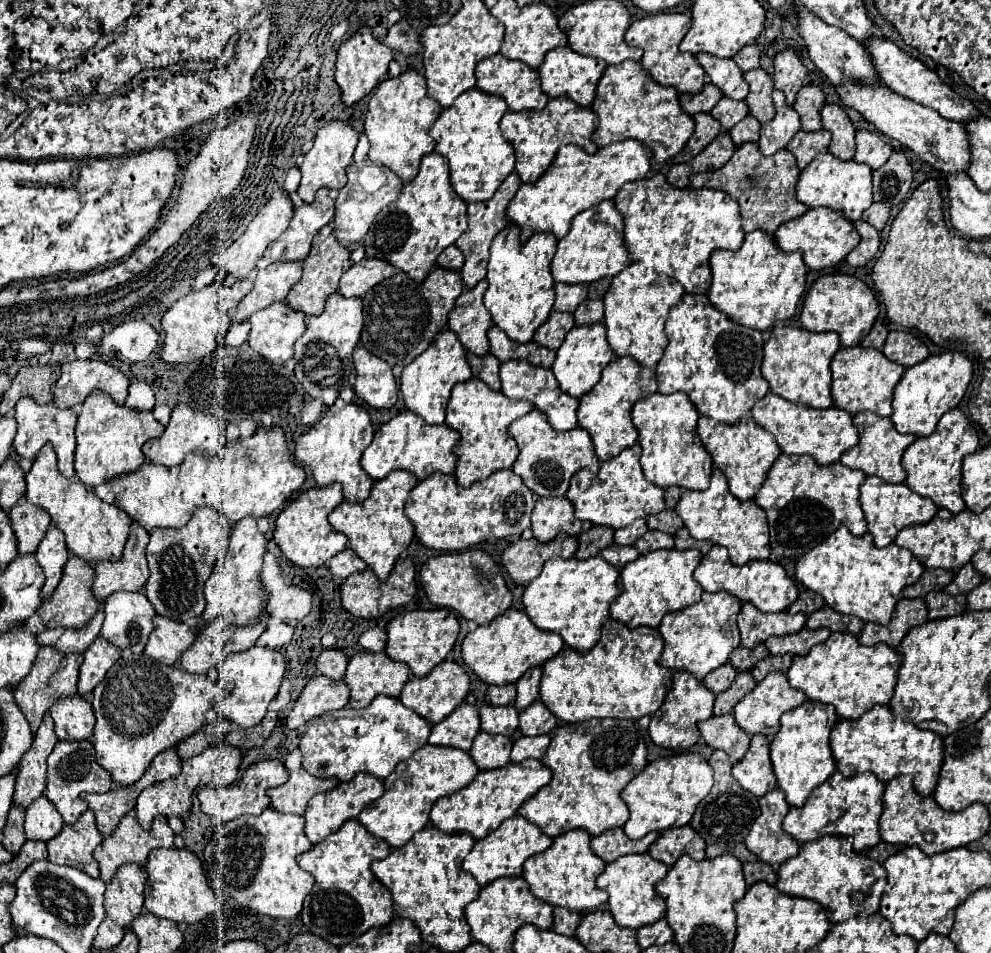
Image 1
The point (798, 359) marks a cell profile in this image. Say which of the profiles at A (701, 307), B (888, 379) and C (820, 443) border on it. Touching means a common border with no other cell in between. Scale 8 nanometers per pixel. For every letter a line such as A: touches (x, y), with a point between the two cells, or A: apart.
A: touches (760, 368)
B: touches (830, 375)
C: touches (797, 402)

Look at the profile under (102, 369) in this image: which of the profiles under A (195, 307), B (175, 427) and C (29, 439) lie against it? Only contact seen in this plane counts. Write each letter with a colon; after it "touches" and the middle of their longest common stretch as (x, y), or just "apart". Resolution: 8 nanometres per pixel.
A: apart
B: apart
C: touches (60, 407)

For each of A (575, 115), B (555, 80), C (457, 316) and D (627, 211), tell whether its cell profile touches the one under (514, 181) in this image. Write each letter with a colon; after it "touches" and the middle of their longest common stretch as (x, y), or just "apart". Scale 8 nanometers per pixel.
A: touches (519, 175)
B: apart
C: touches (475, 284)
D: apart

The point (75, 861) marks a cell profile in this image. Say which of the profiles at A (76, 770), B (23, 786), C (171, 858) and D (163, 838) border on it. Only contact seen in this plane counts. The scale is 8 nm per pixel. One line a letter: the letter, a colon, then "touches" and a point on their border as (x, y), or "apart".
A: touches (78, 819)
B: apart
C: apart
D: touches (95, 858)

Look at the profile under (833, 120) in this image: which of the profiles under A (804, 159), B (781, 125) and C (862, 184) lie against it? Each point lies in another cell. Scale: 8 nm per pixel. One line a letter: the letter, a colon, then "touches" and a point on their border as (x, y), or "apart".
A: touches (830, 139)
B: apart
C: touches (839, 157)

